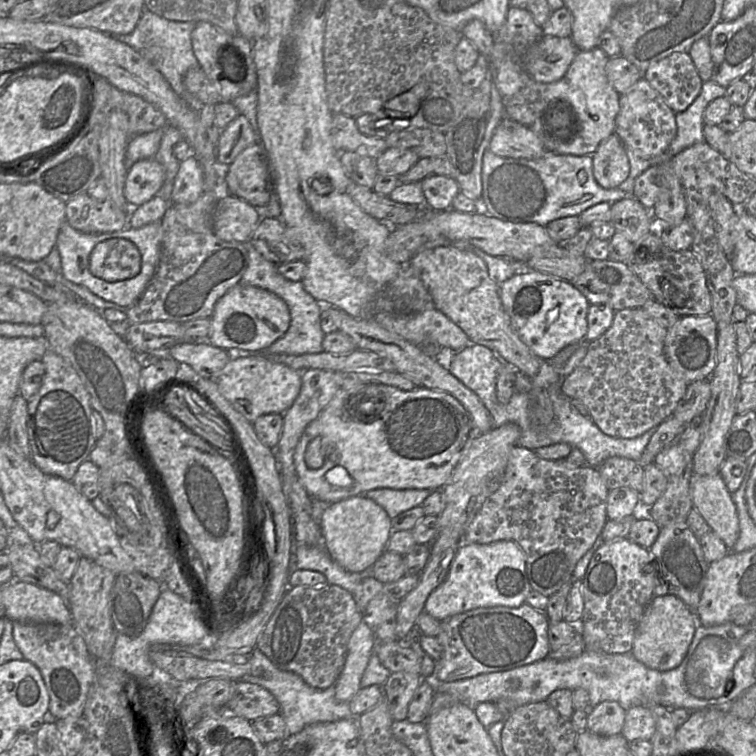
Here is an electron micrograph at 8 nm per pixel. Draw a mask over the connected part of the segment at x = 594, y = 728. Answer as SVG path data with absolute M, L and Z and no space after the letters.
M603 701L595 706L587 719L587 730L601 735L621 734L626 717L626 708L616 701Z

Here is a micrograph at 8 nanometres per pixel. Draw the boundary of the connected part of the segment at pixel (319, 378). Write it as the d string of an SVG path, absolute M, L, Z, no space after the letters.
M307 369L301 372L301 389L299 395L283 414L283 427L279 441L272 447L282 480L283 493L288 500L288 493L291 491L291 482L297 478L294 466L294 453L296 445L302 436L305 428L315 420L321 411L328 405L340 386L335 380L335 371L322 369Z

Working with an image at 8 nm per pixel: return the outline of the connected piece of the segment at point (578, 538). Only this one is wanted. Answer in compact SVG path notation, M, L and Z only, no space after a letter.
M515 446L510 451L503 483L485 500L465 530L463 543L489 544L501 540L517 543L525 554L526 572L532 590L549 598L574 579L578 561L600 536L608 520L608 492L597 468L574 465L566 459L545 460L535 450Z

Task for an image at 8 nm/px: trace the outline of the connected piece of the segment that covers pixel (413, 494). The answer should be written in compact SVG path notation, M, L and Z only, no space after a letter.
M378 488L359 495L374 500L388 514L391 519L416 506L421 506L430 495L429 489L403 489Z

